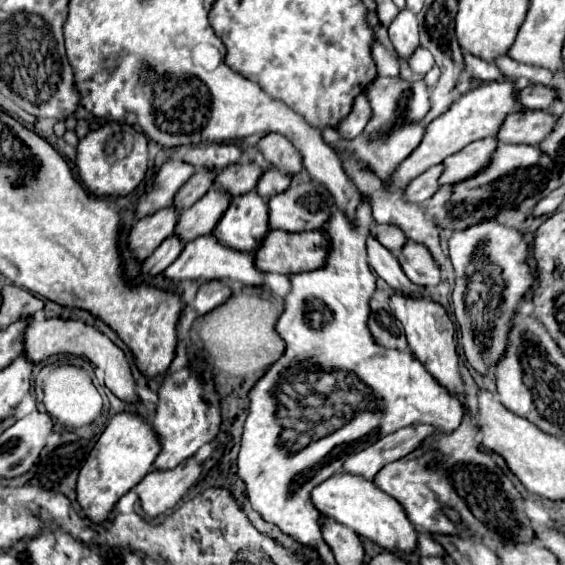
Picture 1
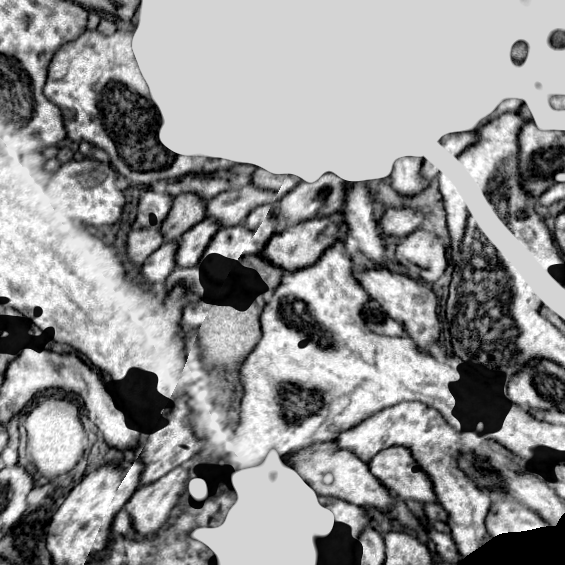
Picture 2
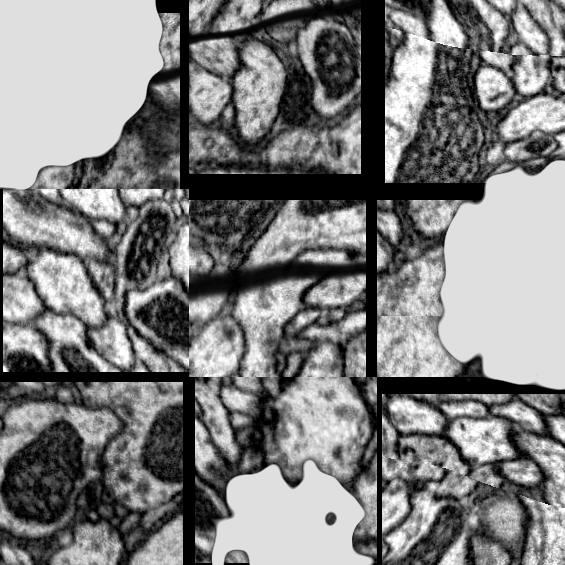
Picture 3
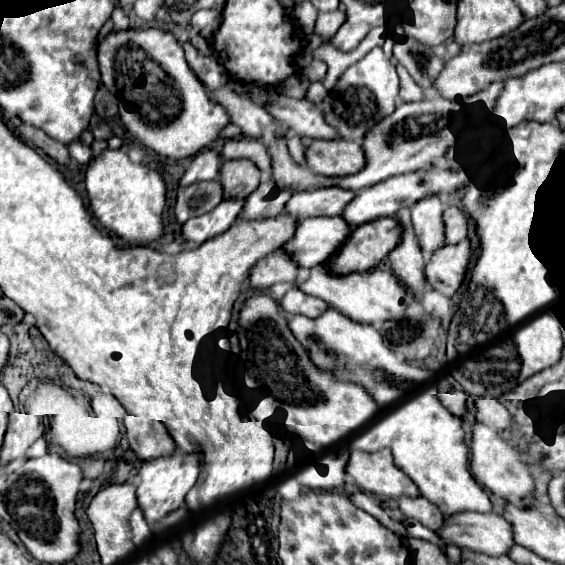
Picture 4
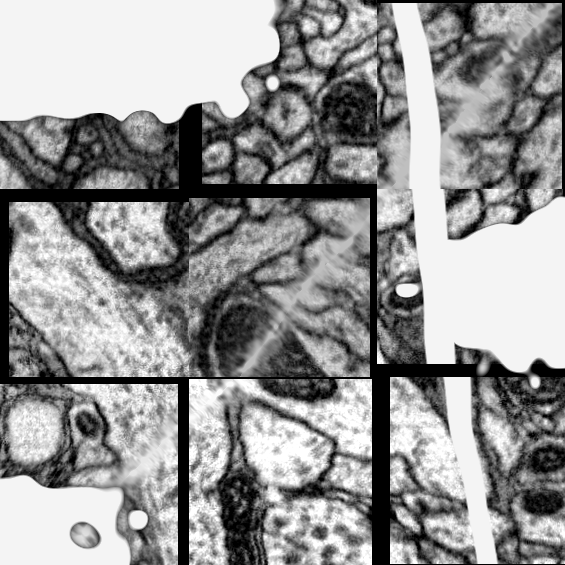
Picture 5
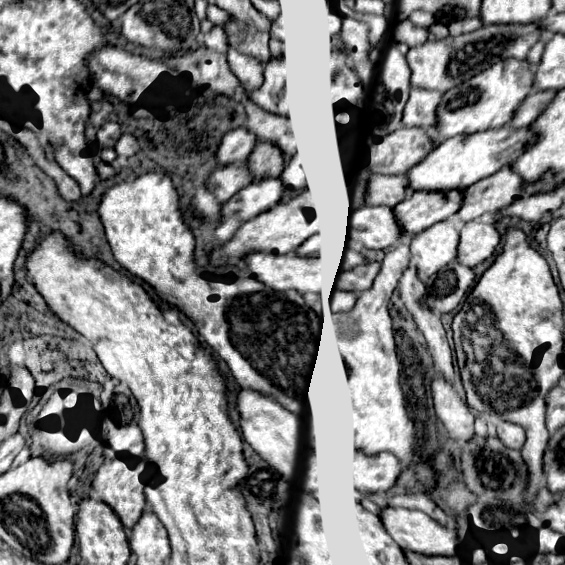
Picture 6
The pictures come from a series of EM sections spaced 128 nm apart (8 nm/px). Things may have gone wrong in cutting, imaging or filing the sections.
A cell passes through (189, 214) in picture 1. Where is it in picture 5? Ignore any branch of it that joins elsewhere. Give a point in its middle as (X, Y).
(296, 174)

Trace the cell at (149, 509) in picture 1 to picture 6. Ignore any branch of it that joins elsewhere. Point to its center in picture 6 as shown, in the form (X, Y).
(149, 540)

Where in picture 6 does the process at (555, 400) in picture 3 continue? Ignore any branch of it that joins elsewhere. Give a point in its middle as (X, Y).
(262, 159)

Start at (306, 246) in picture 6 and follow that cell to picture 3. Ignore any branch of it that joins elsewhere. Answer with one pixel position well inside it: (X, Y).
(522, 472)

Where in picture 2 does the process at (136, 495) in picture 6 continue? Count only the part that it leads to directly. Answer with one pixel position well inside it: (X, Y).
(170, 444)

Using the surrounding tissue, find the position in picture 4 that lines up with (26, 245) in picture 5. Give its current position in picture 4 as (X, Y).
(31, 229)

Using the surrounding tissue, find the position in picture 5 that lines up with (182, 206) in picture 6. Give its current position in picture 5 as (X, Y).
(186, 216)

